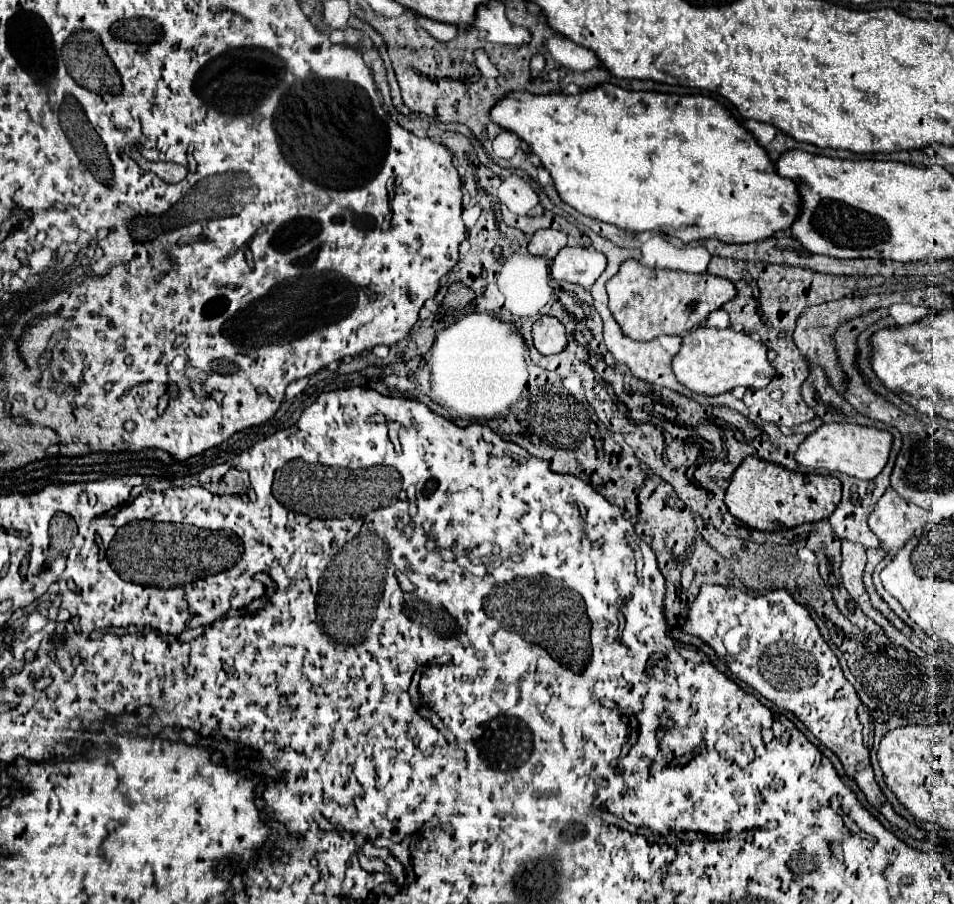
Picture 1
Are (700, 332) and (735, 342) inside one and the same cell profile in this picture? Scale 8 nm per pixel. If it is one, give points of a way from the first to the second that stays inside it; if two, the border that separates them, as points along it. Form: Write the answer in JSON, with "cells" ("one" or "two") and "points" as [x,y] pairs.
{"cells":"one","points":[[733,339]]}

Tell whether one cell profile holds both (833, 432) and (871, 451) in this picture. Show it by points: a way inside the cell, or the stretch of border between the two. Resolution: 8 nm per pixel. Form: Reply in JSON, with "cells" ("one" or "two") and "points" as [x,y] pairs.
{"cells":"one","points":[[862,456]]}

